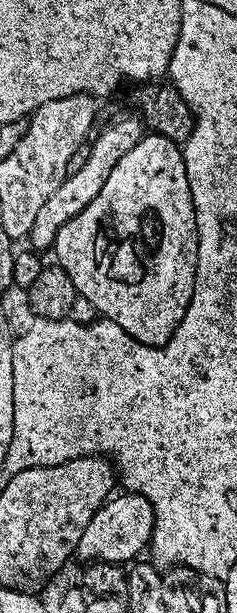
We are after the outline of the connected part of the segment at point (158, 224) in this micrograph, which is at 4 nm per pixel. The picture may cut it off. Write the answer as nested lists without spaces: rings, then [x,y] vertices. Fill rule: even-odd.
[[[151,132],[145,133],[140,142],[134,144],[134,148],[130,148],[130,152],[126,152],[126,156],[122,156],[122,160],[118,160],[118,164],[114,164],[114,172],[110,172],[110,176],[106,176],[106,184],[102,184],[102,192],[98,192],[98,196],[94,196],[94,200],[90,200],[90,204],[86,204],[86,208],[82,208],[82,212],[78,212],[78,216],[74,216],[74,220],[62,224],[56,237],[55,254],[55,261],[66,272],[66,276],[70,276],[76,293],[90,300],[97,315],[118,324],[118,328],[122,328],[131,338],[142,344],[165,346],[171,340],[172,333],[178,328],[186,308],[192,302],[194,276],[196,275],[196,209],[190,196],[190,184],[186,180],[183,149],[173,139],[166,136]]]

